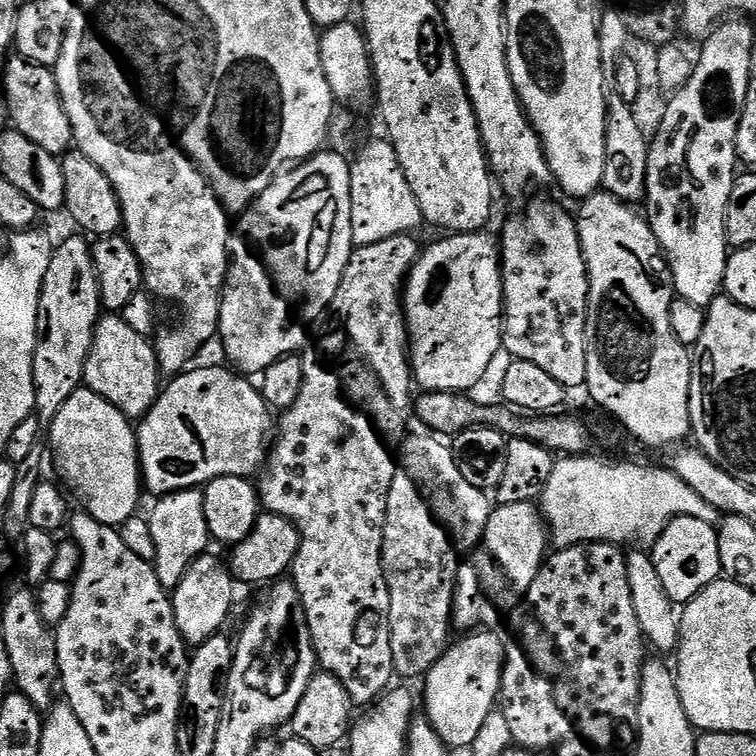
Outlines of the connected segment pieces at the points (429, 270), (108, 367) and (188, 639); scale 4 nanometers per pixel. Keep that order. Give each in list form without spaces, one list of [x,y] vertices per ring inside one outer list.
[[[487,231],[482,232],[461,232],[459,234],[448,234],[445,235],[445,240],[440,240],[437,244],[432,244],[423,249],[421,251],[419,258],[416,259],[416,263],[413,264],[410,271],[408,271],[408,279],[404,281],[404,290],[402,293],[402,303],[404,305],[404,323],[408,326],[408,339],[410,341],[410,363],[412,366],[412,375],[414,377],[415,383],[417,385],[421,384],[421,389],[424,392],[454,392],[457,394],[468,394],[473,390],[472,387],[475,386],[476,383],[479,382],[480,379],[483,378],[484,375],[488,372],[488,367],[491,366],[492,363],[496,360],[496,355],[501,355],[502,345],[504,343],[504,276],[500,272],[500,245],[498,243],[497,237],[495,235],[488,236],[489,233]]]
[[[104,314],[96,323],[96,340],[90,346],[86,369],[86,386],[94,394],[104,396],[117,410],[136,422],[152,409],[153,399],[162,391],[160,363],[154,355],[151,343],[130,326],[123,315]]]
[[[213,554],[199,556],[186,570],[182,582],[171,593],[170,599],[174,610],[174,622],[178,622],[178,630],[185,644],[200,645],[208,638],[221,635],[224,623],[232,612],[232,586],[234,579],[229,572],[229,565]]]

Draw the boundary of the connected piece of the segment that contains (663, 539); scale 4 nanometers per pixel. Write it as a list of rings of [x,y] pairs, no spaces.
[[[676,516],[651,545],[650,555],[670,600],[683,606],[721,577],[721,554],[718,551],[717,527],[693,516]]]

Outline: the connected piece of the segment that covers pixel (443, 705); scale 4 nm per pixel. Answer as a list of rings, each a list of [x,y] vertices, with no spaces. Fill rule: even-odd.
[[[472,630],[461,635],[464,637],[445,650],[442,658],[438,658],[436,665],[423,677],[423,715],[449,750],[471,749],[474,738],[478,738],[478,730],[482,730],[486,718],[490,718],[497,707],[506,655],[505,641],[500,641],[498,633],[496,630]]]

